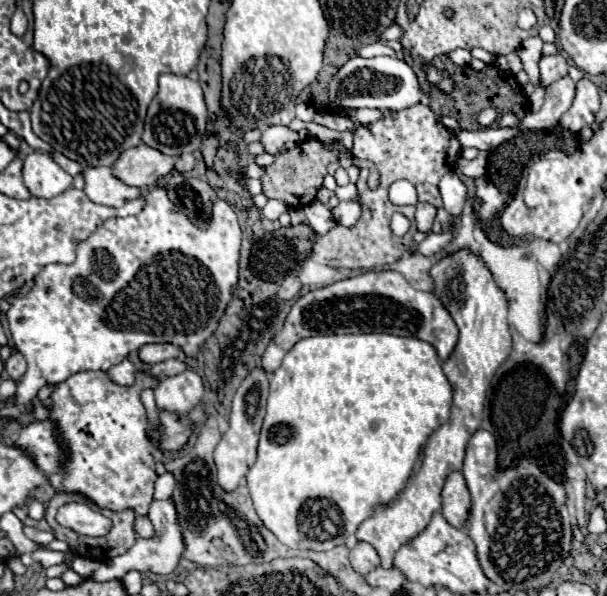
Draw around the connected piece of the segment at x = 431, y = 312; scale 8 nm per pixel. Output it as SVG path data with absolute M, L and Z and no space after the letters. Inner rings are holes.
M370 270L326 288L310 290L300 296L286 316L284 328L274 336L262 356L262 368L272 374L284 354L296 344L294 336L308 338L318 334L362 334L362 332L386 332L396 336L414 336L432 344L442 360L446 360L456 346L458 328L450 314L430 292L422 292L410 286L406 278L394 270Z

